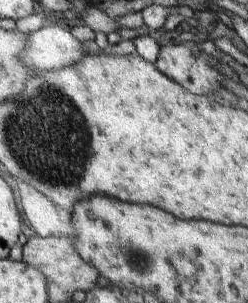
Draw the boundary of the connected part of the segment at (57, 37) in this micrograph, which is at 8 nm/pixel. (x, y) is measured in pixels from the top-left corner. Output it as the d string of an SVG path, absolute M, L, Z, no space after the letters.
M57 23L30 33L23 60L27 69L41 72L73 66L88 55L84 42L72 35L70 24Z

